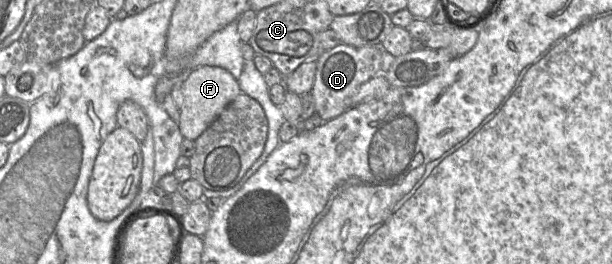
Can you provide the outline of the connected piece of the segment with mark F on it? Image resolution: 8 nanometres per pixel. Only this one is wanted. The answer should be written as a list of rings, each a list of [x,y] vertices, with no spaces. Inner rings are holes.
[[[200,66],[181,80],[184,102],[179,111],[178,127],[183,138],[195,141],[238,95],[242,93],[238,80],[217,66]]]

